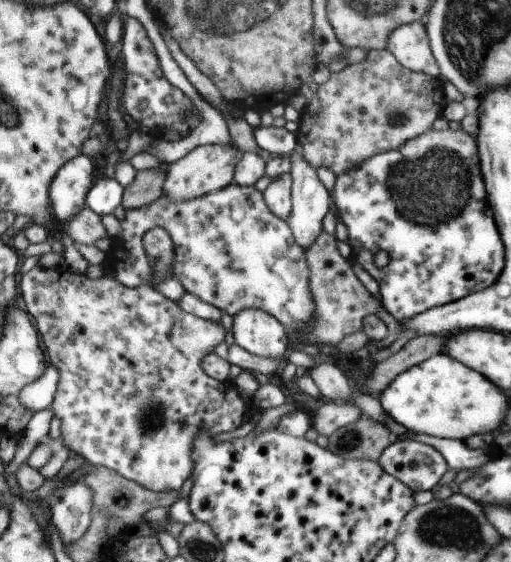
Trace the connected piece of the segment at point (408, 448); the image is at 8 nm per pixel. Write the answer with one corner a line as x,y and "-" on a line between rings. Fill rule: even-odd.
396,440
384,448
379,465
408,489
432,490
448,466
442,455
422,440

